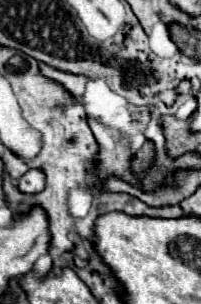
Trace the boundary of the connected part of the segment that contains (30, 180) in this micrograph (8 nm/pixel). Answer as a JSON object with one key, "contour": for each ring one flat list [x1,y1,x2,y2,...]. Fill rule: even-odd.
{"contour":[[29,169,19,179,19,189,25,193,39,193,45,189,45,173,41,169]]}

